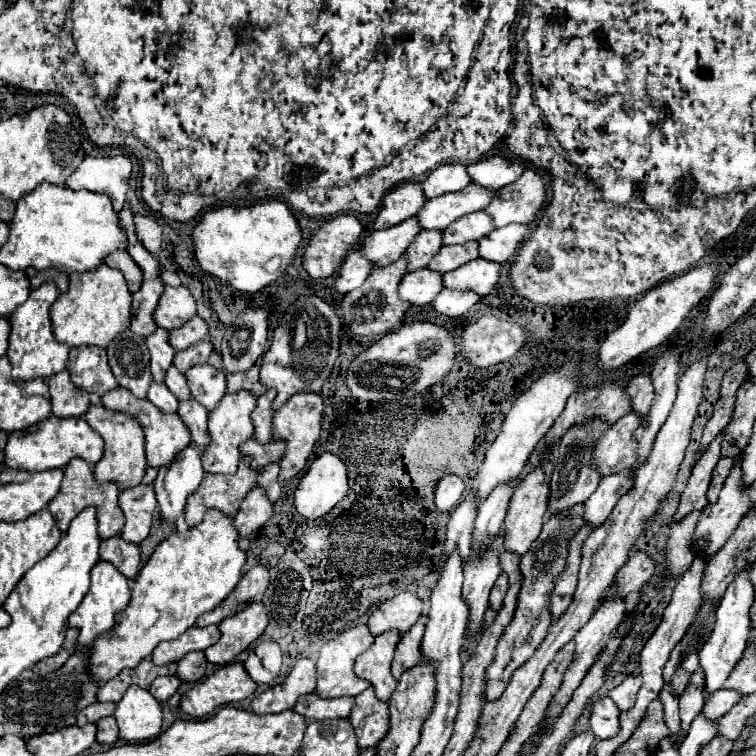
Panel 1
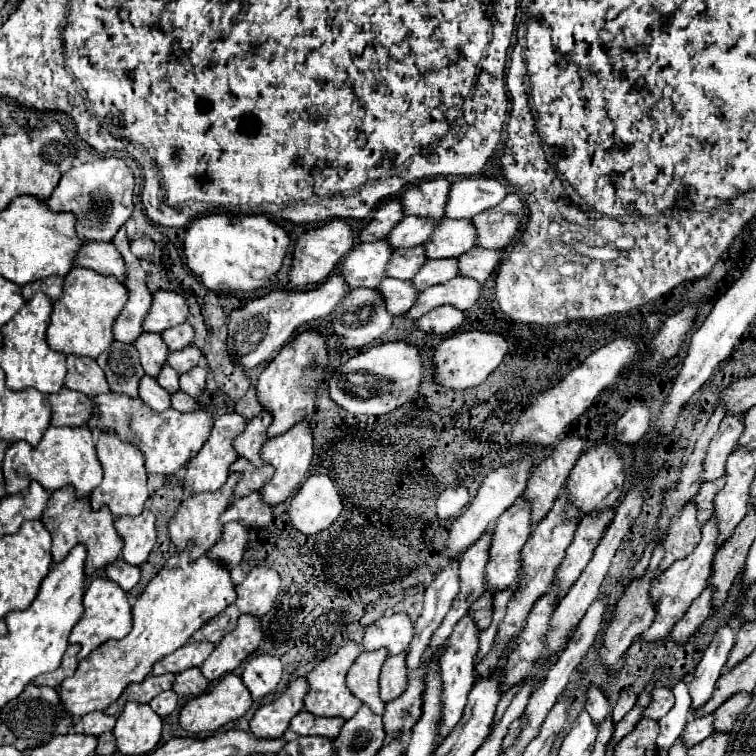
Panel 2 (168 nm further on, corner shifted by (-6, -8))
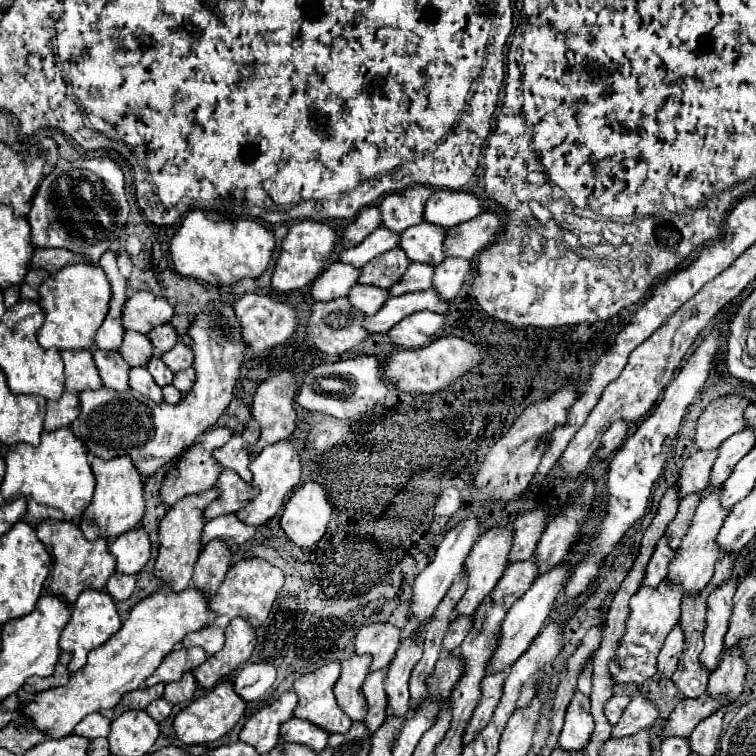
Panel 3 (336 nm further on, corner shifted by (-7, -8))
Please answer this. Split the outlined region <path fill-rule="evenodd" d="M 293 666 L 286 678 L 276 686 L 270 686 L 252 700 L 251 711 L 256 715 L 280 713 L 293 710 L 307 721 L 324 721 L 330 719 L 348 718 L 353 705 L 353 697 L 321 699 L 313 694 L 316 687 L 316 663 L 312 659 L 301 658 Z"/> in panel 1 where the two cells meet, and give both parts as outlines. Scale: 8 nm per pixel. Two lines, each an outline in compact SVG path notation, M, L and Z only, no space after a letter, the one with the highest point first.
M301 658L295 664L281 684L270 686L252 700L251 711L254 714L262 716L293 710L300 696L314 692L315 661Z
M310 693L300 696L293 711L307 721L324 721L330 719L348 718L353 705L353 697L321 699Z

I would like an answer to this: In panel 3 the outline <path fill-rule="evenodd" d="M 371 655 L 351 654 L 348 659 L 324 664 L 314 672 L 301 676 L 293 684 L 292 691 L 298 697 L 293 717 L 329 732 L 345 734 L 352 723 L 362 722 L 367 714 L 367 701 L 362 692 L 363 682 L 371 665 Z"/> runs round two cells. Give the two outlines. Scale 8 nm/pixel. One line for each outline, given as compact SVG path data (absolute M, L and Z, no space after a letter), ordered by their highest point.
M351 654L348 659L340 661L341 672L334 686L335 699L339 708L350 717L351 723L362 722L367 714L367 701L363 695L362 687L367 675L370 674L369 668L371 661L371 655L367 654Z
M340 661L330 662L315 669L314 672L301 676L293 684L292 691L298 697L293 717L307 720L308 723L329 732L329 734L345 734L352 726L350 717L343 712L335 699L334 686L341 672Z

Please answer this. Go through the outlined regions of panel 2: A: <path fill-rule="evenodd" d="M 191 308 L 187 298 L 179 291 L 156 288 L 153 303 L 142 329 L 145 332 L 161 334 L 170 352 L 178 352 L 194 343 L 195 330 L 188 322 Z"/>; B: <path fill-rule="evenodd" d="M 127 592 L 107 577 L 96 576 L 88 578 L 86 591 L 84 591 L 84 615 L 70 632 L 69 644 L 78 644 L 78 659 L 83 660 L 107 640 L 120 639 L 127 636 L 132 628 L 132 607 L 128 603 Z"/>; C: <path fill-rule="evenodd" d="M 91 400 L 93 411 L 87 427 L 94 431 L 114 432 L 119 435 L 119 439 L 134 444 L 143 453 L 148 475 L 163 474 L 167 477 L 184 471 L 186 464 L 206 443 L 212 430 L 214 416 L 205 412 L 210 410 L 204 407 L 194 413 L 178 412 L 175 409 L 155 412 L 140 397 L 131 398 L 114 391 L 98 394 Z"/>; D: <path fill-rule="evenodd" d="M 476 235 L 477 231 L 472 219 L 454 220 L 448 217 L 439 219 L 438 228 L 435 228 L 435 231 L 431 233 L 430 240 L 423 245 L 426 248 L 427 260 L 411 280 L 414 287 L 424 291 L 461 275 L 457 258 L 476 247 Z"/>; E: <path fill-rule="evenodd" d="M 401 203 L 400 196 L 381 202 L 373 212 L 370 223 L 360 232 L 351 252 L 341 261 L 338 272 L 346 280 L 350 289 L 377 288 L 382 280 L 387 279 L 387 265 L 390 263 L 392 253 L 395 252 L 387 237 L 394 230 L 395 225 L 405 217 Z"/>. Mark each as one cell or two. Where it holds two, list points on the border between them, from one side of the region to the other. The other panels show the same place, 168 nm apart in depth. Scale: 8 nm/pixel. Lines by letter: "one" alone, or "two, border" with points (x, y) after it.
A: two, border (187, 321), (174, 325), (160, 333)
B: one
C: one
D: two, border (427, 259), (445, 257), (456, 259)
E: two, border (386, 238), (375, 239), (371, 242), (358, 241)

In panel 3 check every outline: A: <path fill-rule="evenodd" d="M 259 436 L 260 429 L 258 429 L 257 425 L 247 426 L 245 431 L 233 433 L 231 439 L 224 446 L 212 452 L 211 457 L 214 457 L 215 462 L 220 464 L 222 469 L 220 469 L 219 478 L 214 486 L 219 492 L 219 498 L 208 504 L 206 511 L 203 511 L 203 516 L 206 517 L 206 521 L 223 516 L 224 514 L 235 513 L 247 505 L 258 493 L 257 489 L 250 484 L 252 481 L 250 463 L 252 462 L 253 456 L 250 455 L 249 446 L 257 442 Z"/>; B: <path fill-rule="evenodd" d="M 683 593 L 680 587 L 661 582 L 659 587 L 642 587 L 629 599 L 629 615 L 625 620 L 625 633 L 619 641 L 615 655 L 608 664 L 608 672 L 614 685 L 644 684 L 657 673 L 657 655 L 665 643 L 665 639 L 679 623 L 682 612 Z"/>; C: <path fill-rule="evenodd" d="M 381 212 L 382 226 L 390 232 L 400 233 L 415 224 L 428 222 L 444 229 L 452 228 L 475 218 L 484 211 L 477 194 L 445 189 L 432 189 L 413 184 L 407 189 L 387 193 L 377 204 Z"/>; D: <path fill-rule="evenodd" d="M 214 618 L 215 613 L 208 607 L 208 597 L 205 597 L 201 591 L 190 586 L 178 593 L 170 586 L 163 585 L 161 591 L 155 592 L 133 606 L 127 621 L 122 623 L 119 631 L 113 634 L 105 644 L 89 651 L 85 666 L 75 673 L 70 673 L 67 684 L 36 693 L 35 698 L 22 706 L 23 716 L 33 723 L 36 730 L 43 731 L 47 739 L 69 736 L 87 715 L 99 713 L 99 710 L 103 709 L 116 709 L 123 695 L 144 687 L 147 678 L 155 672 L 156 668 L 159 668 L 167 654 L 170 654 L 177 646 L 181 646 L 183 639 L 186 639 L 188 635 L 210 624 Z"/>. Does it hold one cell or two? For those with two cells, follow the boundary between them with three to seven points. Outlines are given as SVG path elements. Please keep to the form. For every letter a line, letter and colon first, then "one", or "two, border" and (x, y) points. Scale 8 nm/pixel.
A: two, border (222, 469), (232, 469), (249, 483)
B: one
C: two, border (434, 189), (423, 206), (422, 219), (424, 221)
D: one

